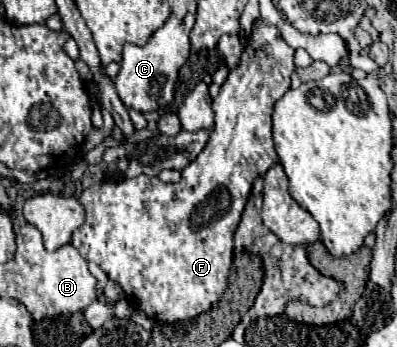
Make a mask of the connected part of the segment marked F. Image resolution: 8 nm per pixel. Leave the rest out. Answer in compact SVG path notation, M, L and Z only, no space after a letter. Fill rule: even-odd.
M259 21L257 27L253 27L249 47L245 47L239 65L231 69L213 101L215 127L207 145L197 159L181 171L177 183L163 183L157 177L139 175L117 183L97 183L83 191L81 205L85 207L85 223L73 233L71 245L83 259L95 261L107 277L123 289L125 299L135 311L151 319L155 317L155 321L177 323L195 319L221 299L233 263L233 233L239 225L253 181L279 163L271 137L271 113L275 101L289 89L289 79L295 71L293 53L295 49L281 39L277 27Z

